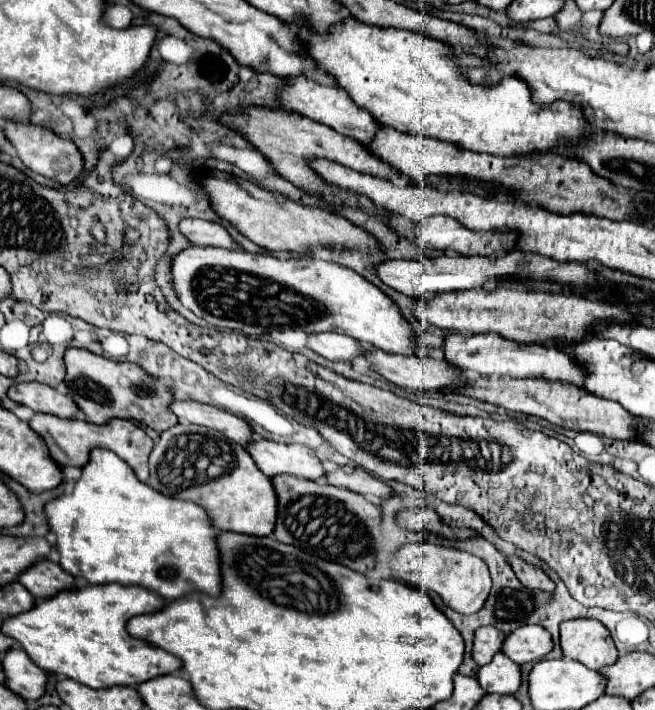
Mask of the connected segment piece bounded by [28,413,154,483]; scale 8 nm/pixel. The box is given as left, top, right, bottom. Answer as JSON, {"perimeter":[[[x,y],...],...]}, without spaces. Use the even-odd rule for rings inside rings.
{"perimeter":[[[34,413],[32,419],[28,421],[28,425],[44,439],[44,443],[48,445],[50,457],[54,457],[54,461],[62,467],[64,465],[82,467],[82,465],[86,465],[90,449],[102,447],[102,449],[114,451],[122,461],[126,461],[142,483],[148,481],[148,455],[150,455],[154,443],[146,435],[146,431],[140,425],[134,425],[132,421],[110,419],[110,423],[106,423],[106,425],[94,425],[94,423],[82,421],[82,419],[60,419],[56,415],[48,415],[48,413]],[[50,437],[52,437],[54,445],[50,445]]]}

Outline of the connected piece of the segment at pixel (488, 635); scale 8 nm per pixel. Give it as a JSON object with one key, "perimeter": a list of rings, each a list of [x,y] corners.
{"perimeter":[[[494,627],[476,629],[474,645],[472,645],[472,659],[478,665],[486,665],[486,661],[490,663],[490,659],[500,651],[500,647],[502,647],[502,637],[498,641],[498,629]]]}

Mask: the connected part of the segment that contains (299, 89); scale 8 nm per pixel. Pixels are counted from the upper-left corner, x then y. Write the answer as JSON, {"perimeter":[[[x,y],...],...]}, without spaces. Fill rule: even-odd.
{"perimeter":[[[296,77],[286,81],[286,87],[280,91],[280,97],[286,109],[300,113],[304,117],[310,117],[318,123],[324,123],[334,131],[338,131],[340,135],[360,141],[362,145],[366,145],[366,141],[370,141],[370,137],[374,137],[374,133],[378,131],[378,121],[374,121],[374,117],[370,117],[366,109],[358,109],[358,105],[354,105],[350,97],[346,97],[346,93],[342,93],[338,87],[320,85],[318,81],[312,81],[308,77]]]}

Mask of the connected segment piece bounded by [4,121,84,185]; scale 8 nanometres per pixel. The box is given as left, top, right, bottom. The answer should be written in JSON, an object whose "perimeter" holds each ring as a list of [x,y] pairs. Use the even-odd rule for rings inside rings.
{"perimeter":[[[6,121],[4,123],[4,131],[6,131],[8,141],[16,147],[22,163],[28,169],[32,169],[34,173],[40,173],[40,175],[44,175],[48,179],[54,179],[60,185],[68,185],[68,183],[76,181],[82,175],[82,171],[84,171],[84,157],[82,157],[82,153],[78,151],[78,147],[72,141],[62,139],[60,135],[56,135],[56,133],[44,129],[44,127],[32,125],[32,123],[16,125],[16,123]]]}

